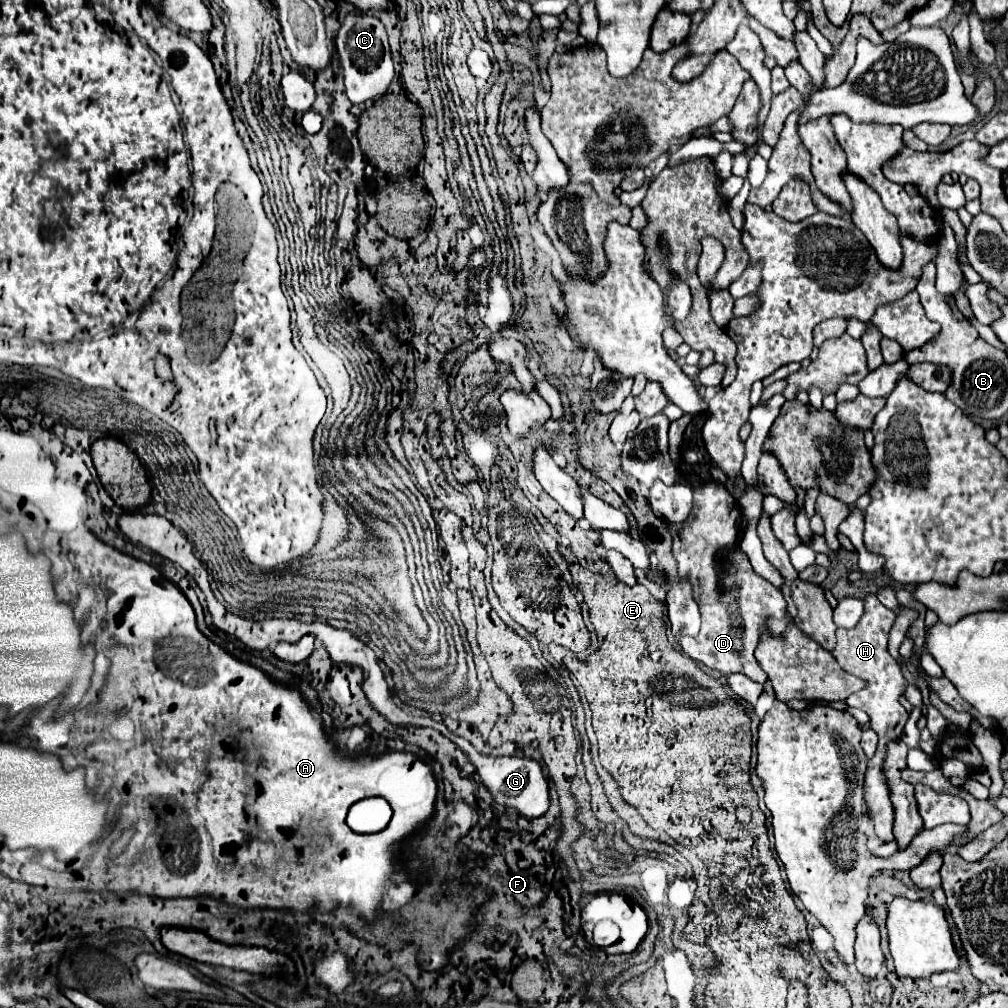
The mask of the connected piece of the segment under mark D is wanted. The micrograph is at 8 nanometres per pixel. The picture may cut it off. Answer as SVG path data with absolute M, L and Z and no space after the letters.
M709 479L695 487L693 493L695 501L691 515L681 523L681 529L673 531L673 555L677 559L679 573L689 575L693 581L693 595L701 613L701 629L693 639L677 639L677 643L685 655L719 671L721 675L741 671L753 681L765 683L767 677L757 665L755 647L759 645L761 629L771 631L773 637L781 635L789 623L785 597L781 589L753 573L749 559L741 553L741 535L737 531L741 507L735 497L729 497L725 485Z

